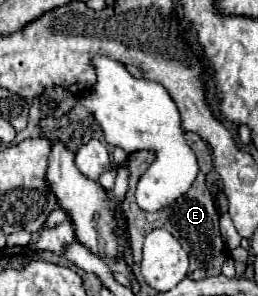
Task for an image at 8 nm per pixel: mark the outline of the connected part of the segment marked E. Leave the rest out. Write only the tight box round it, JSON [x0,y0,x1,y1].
[122,133,228,279]

